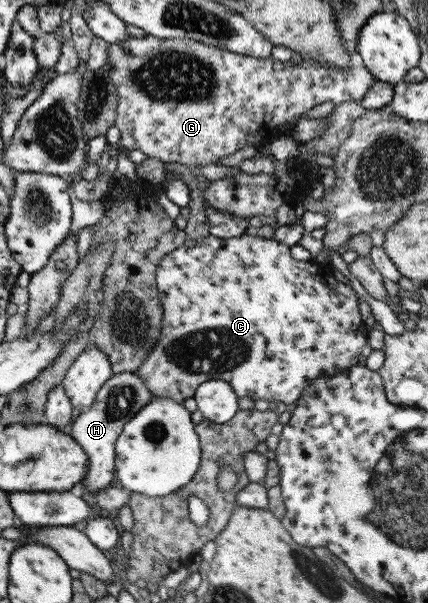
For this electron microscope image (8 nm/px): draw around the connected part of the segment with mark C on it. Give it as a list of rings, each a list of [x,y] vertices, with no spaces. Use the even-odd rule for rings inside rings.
[[[244,234],[241,237],[221,239],[213,236],[204,239],[187,238],[184,245],[164,256],[156,270],[156,287],[162,298],[163,313],[161,336],[145,362],[135,372],[146,383],[146,387],[157,397],[167,397],[176,403],[183,403],[188,397],[193,397],[196,388],[206,381],[218,378],[227,381],[236,395],[251,397],[253,400],[282,401],[290,404],[300,399],[301,393],[316,379],[330,377],[340,370],[356,366],[358,355],[368,341],[369,330],[364,326],[359,313],[356,291],[349,284],[344,284],[334,278],[334,267],[326,261],[298,261],[291,256],[291,249],[274,239],[263,239]]]

